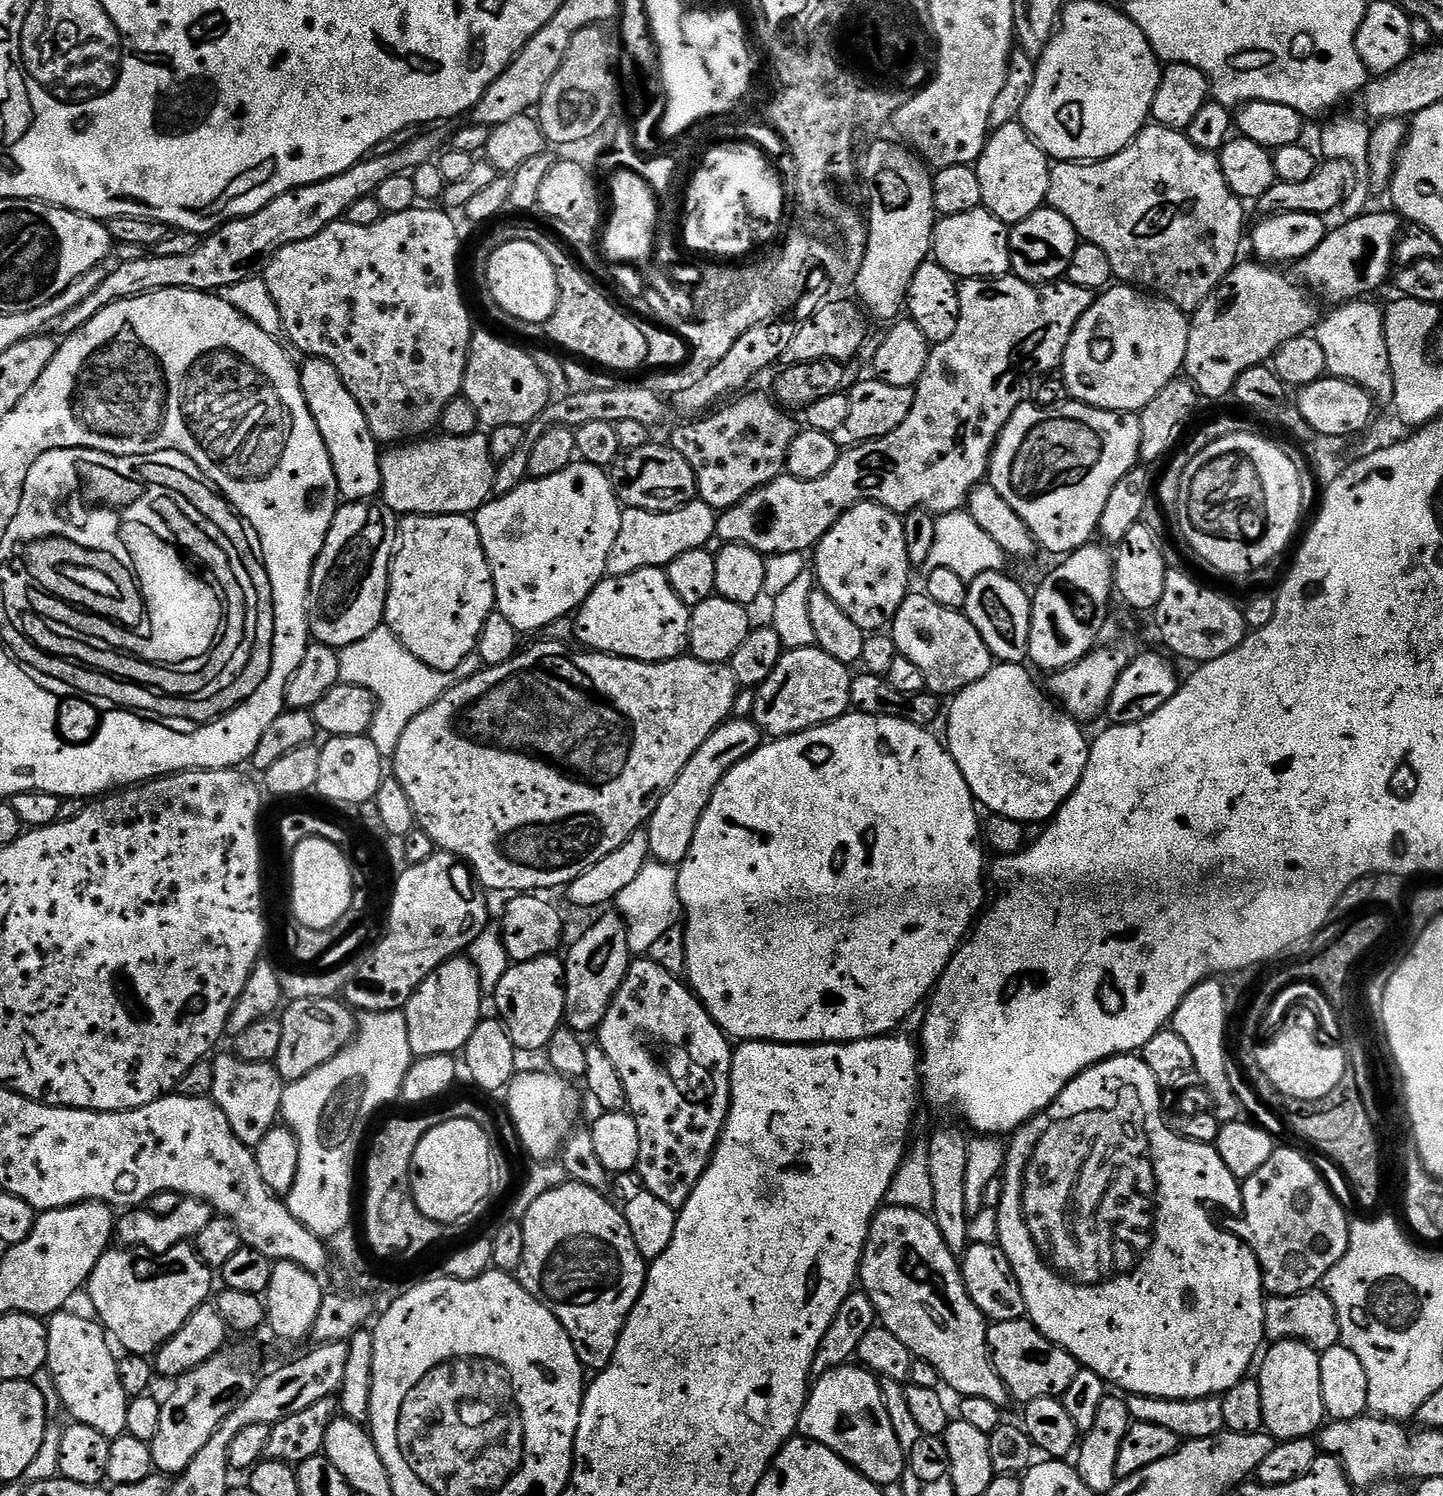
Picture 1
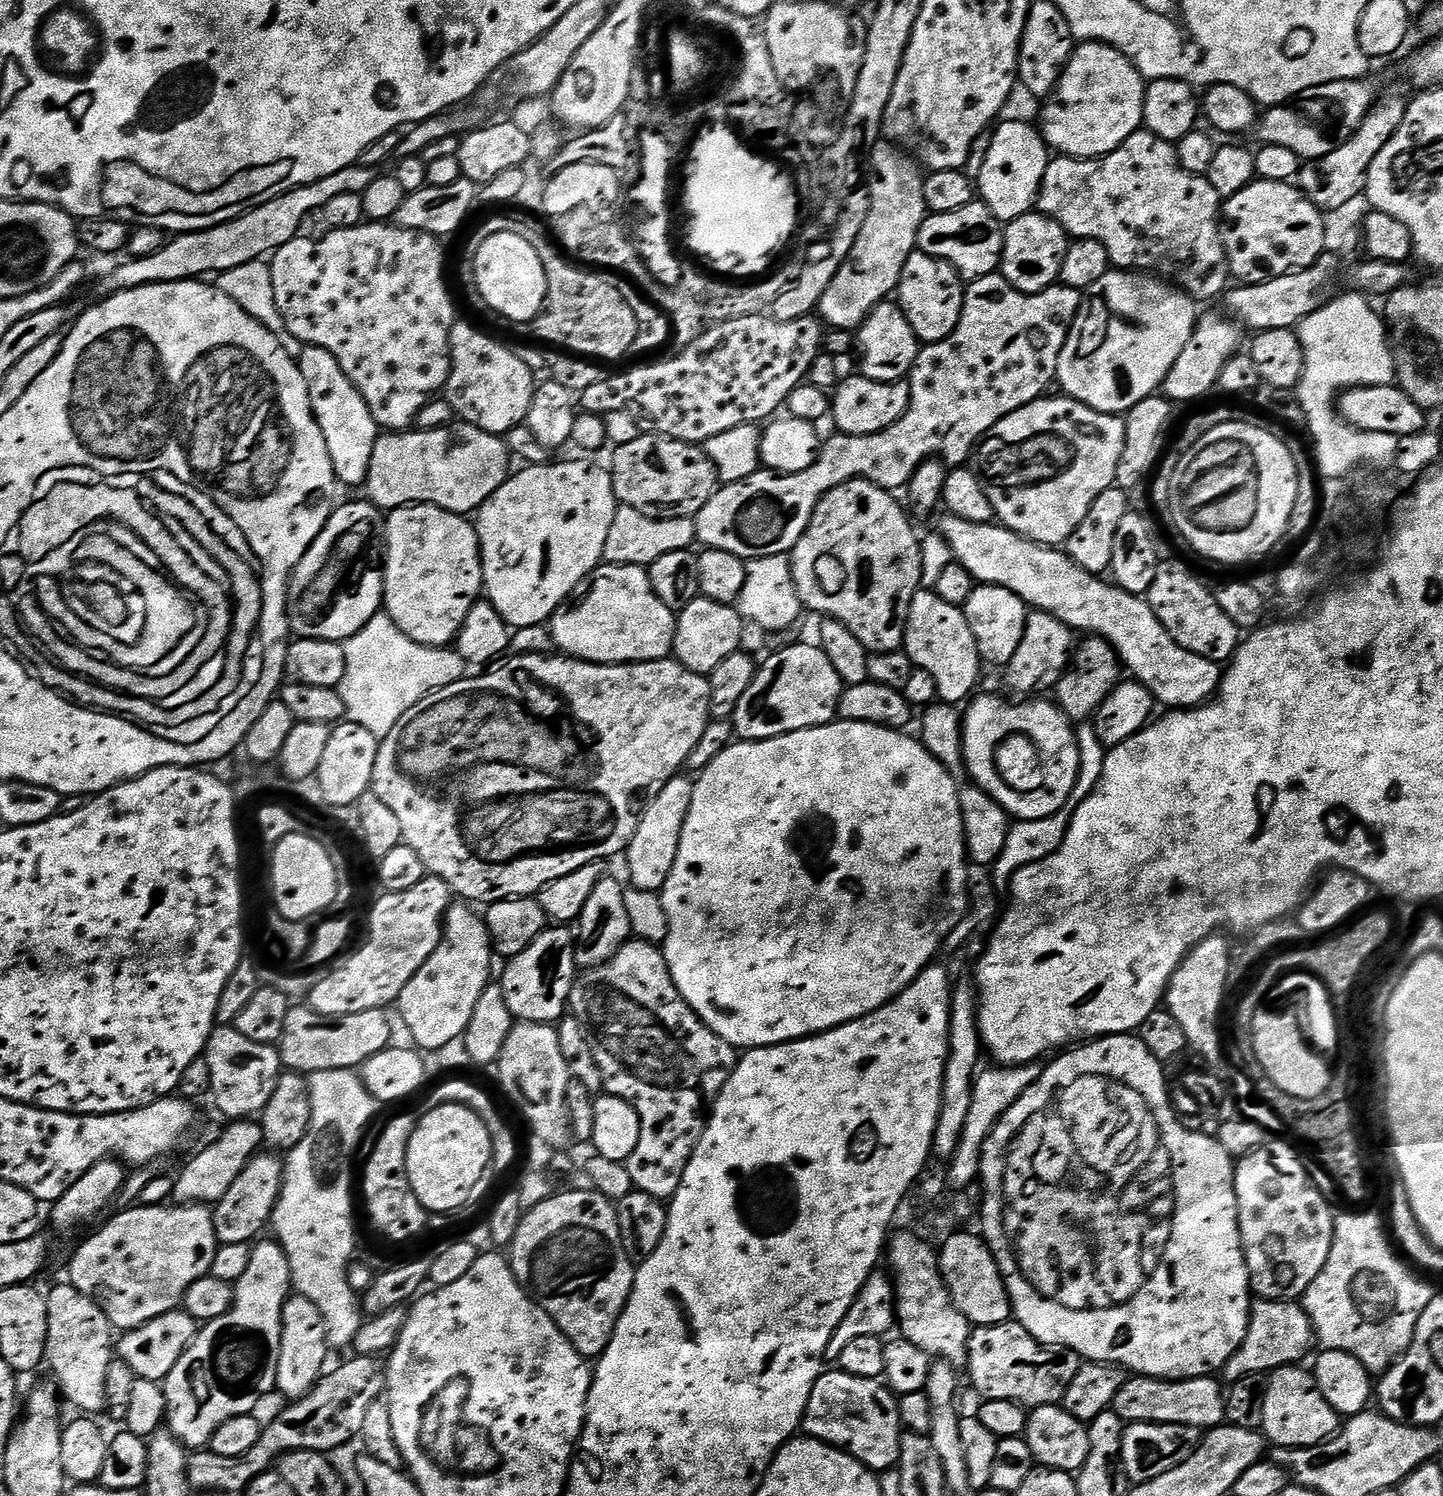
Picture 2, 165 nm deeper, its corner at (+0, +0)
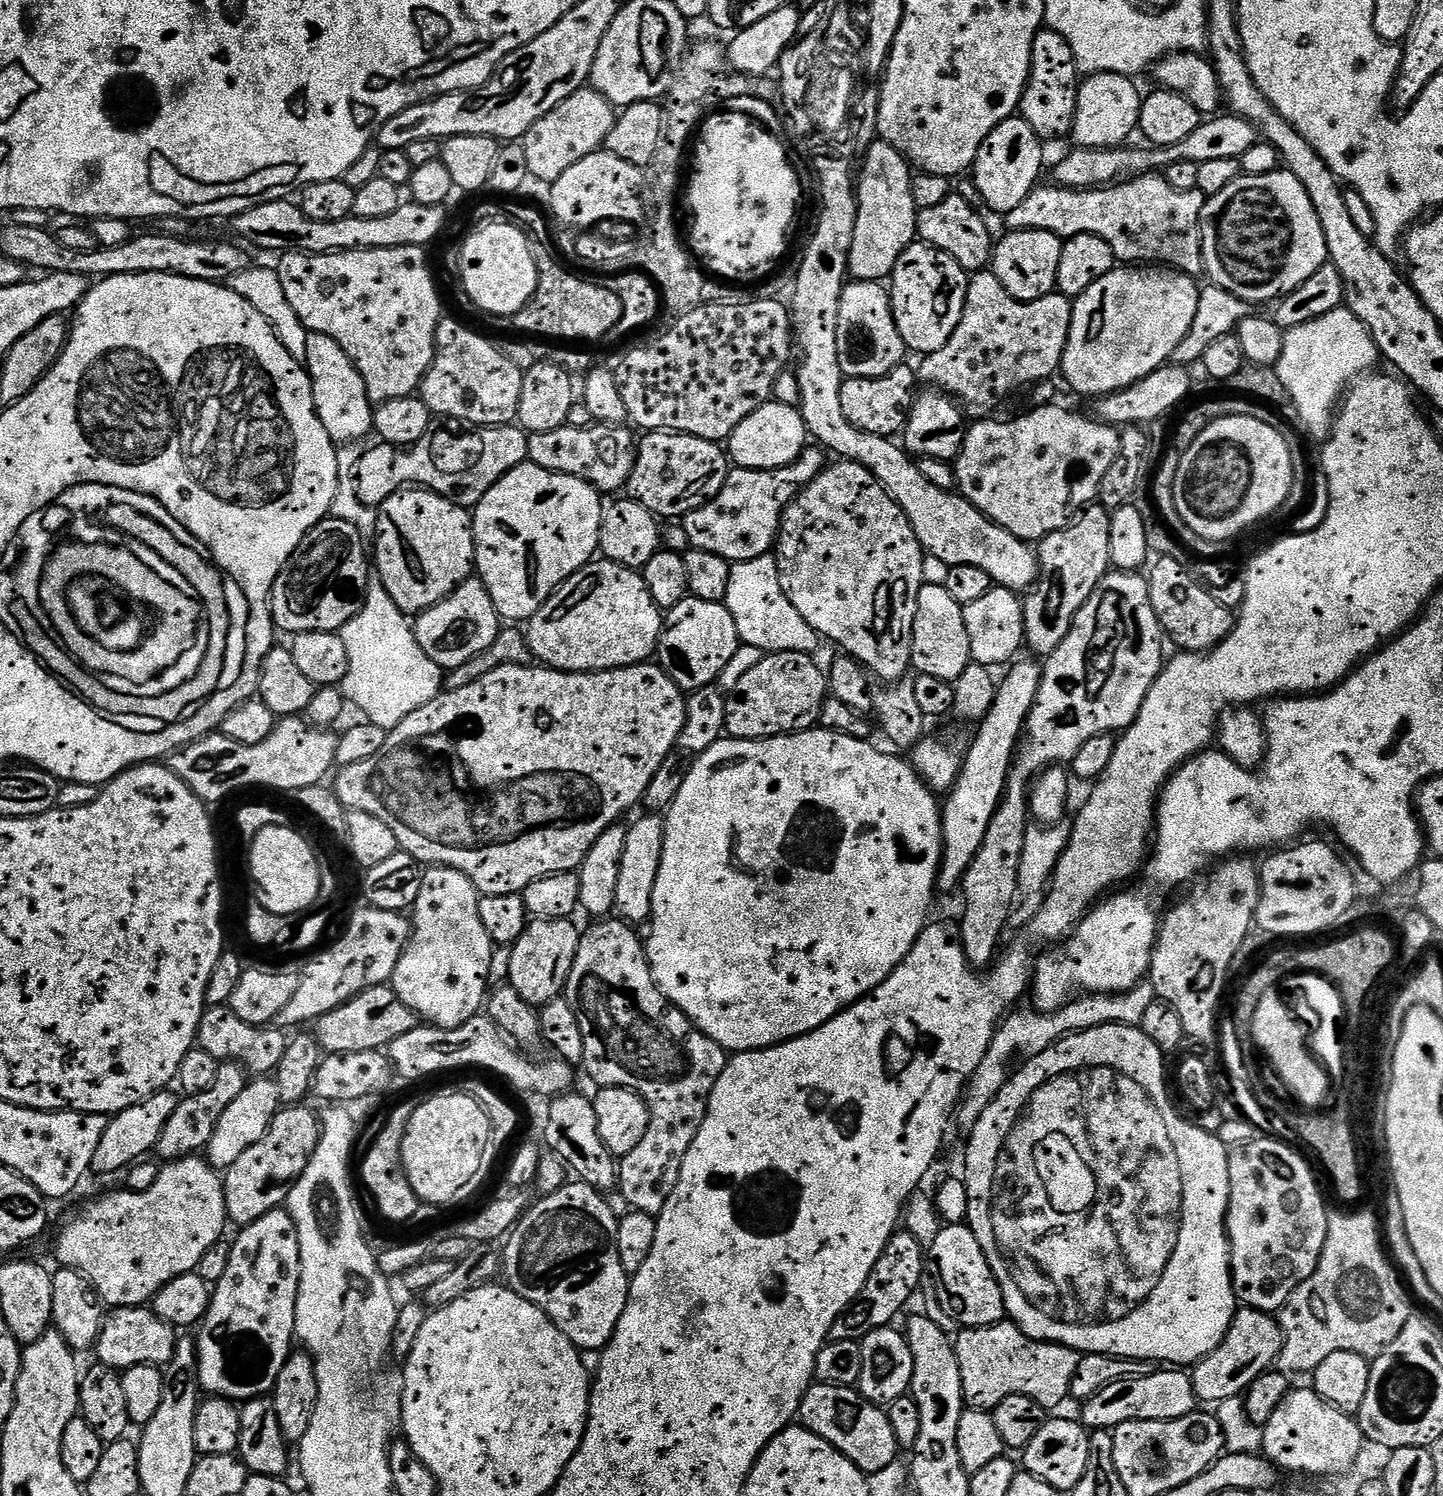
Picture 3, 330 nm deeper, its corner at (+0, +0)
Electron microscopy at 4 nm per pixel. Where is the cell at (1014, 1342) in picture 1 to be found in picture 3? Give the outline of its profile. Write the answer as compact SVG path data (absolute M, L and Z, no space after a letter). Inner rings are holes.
M1001 1322L985 1328L964 1328L955 1337L958 1370L962 1374L962 1394L968 1408L991 1410L1002 1402L1002 1398L1010 1398L1014 1394L1022 1394L1026 1398L1034 1398L1043 1408L1055 1410L1060 1403L1070 1396L1070 1382L1074 1382L1074 1370L1078 1370L1081 1353L1065 1344L1049 1344L1047 1340L1031 1340L1017 1324Z

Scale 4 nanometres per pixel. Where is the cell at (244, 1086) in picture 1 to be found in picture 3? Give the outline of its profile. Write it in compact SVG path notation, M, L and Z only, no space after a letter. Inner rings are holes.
M231 1007L208 1008L200 1023L198 1047L206 1050L206 1054L214 1054L221 1062L235 1062L241 1069L247 1070L253 1077L264 1078L275 1073L282 1062L282 1054L286 1054L289 1037L275 1026L255 1028L253 1024L242 1022Z

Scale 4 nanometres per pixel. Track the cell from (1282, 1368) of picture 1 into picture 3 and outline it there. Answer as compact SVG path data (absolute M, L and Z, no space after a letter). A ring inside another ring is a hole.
M1311 1387L1290 1390L1278 1410L1266 1422L1263 1455L1288 1472L1305 1472L1308 1476L1340 1476L1356 1464L1360 1451L1366 1447L1359 1423L1349 1413L1338 1410L1323 1400Z

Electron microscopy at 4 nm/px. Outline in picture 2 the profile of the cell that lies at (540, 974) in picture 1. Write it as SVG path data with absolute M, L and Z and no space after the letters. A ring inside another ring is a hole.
M564 926L545 928L534 942L530 942L530 946L526 946L526 950L522 950L522 954L511 957L505 963L508 965L504 968L504 977L499 977L498 982L502 986L506 1006L510 1006L510 1014L517 1021L555 1025L565 1015L578 975L576 940L568 931Z

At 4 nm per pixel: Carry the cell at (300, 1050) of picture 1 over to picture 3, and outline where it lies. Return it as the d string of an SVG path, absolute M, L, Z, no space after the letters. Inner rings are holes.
M391 987L367 988L361 996L356 996L341 1008L315 1021L314 1035L325 1053L333 1056L349 1056L359 1052L379 1052L387 1049L402 1034L418 1026L416 1013L404 1005Z

